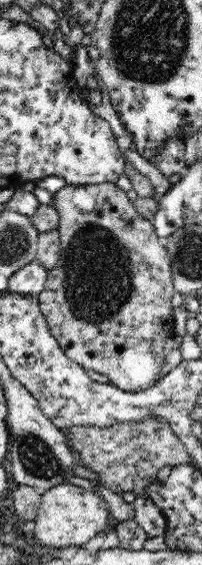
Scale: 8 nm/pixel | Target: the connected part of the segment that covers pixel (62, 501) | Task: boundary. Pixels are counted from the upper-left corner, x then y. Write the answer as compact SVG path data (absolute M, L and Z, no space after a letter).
M69 482L62 483L41 495L41 504L34 520L34 535L39 548L43 549L81 546L100 531L104 532L111 519L107 502L96 491L84 490Z

